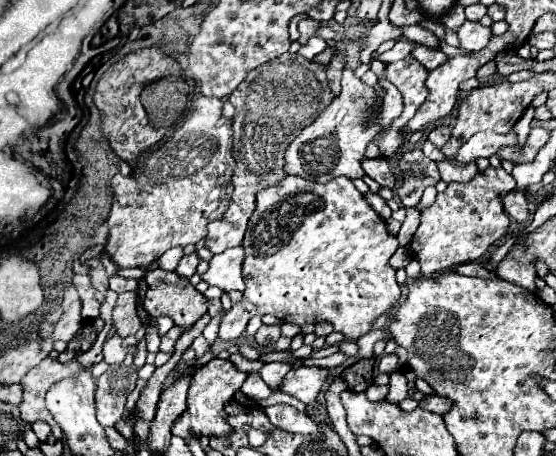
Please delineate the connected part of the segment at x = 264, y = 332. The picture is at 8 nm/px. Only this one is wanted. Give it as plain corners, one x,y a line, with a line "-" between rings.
263,324
263,326
257,330
255,340
257,340
257,344
261,344
261,346
271,346
271,344
277,342
279,336
281,336
281,330
279,330
277,324
275,324
275,326
265,326
265,324

